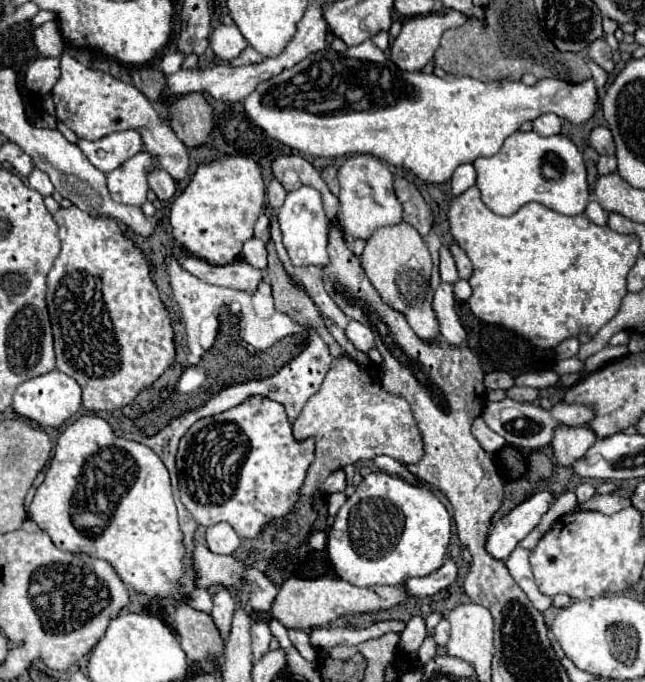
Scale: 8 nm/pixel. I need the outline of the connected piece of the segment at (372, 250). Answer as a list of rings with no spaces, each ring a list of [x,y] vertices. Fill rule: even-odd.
[[[406,222],[394,226],[378,228],[366,242],[366,248],[360,256],[362,268],[384,302],[392,304],[398,312],[402,312],[410,324],[410,328],[422,340],[436,340],[440,330],[432,310],[432,290],[430,290],[430,272],[432,260],[424,238]]]

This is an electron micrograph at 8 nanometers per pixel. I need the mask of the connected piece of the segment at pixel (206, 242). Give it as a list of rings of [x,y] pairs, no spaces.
[[[224,154],[198,166],[184,192],[172,202],[170,226],[178,244],[208,264],[224,266],[238,258],[242,244],[254,236],[254,224],[266,202],[262,170],[252,156]]]

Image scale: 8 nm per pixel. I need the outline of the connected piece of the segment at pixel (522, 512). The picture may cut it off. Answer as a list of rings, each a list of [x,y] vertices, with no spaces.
[[[538,490],[528,496],[492,526],[486,542],[488,552],[498,560],[506,560],[518,542],[524,540],[542,522],[542,516],[550,510],[552,504],[554,494],[550,490]]]

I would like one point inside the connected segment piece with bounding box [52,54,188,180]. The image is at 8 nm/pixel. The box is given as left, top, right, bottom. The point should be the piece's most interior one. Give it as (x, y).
(92, 103)

